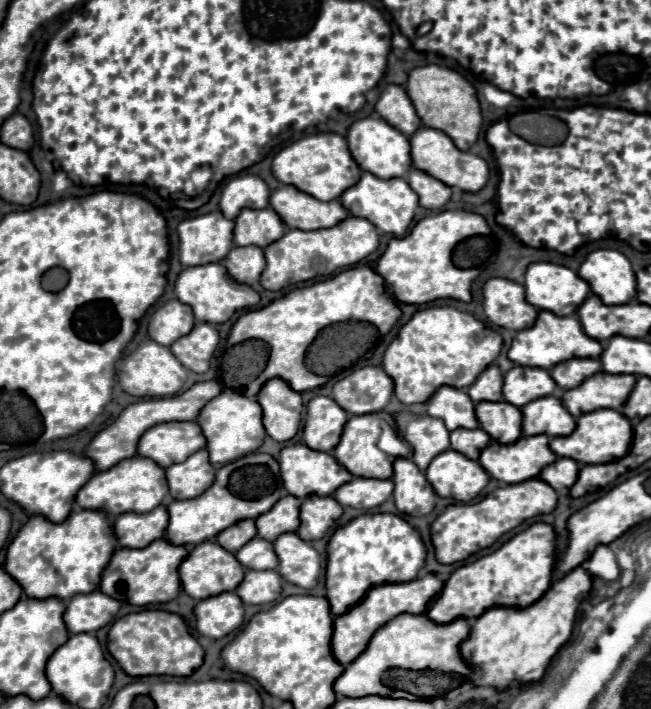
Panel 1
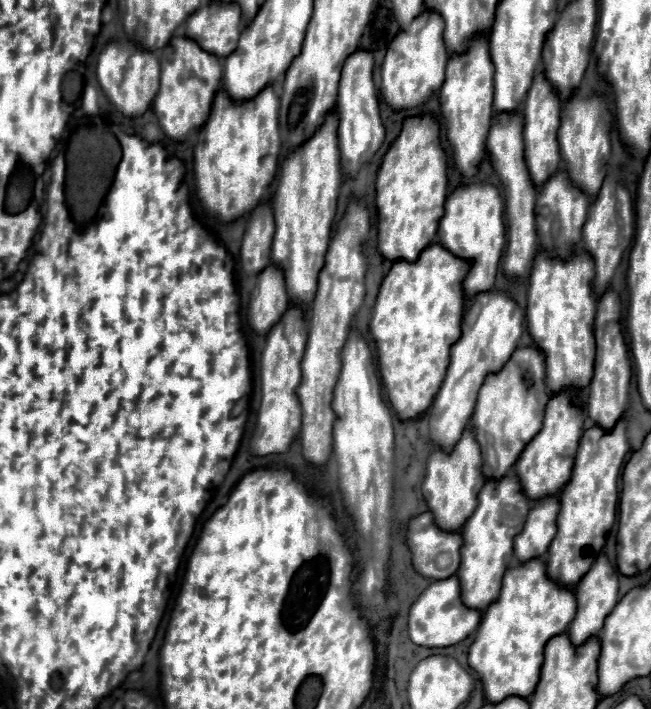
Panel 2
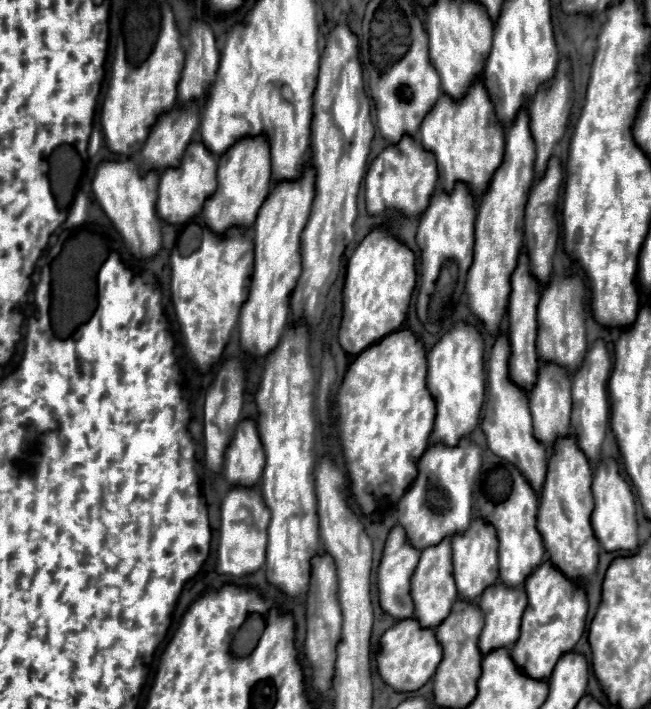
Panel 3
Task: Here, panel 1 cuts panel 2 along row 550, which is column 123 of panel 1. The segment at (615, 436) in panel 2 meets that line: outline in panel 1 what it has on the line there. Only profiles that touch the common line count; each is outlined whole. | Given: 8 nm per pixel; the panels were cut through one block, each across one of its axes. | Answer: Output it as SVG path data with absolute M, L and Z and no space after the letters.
M160 538L152 542L146 548L134 550L134 548L118 548L108 564L108 568L102 574L100 590L118 598L132 602L136 606L148 606L148 604L162 604L178 596L180 592L180 576L178 566L182 564L184 556L188 556L186 546L168 544L168 540Z

